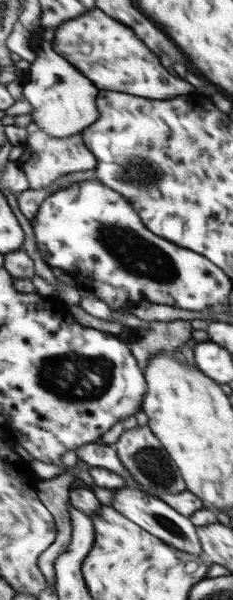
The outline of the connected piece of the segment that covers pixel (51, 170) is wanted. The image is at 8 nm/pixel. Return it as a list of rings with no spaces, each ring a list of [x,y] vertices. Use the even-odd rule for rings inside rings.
[[[31,124],[26,129],[28,131],[28,142],[24,145],[26,155],[24,155],[24,163],[21,163],[20,168],[24,171],[25,177],[30,183],[29,187],[32,189],[48,188],[62,175],[96,169],[98,161],[96,161],[94,153],[88,149],[86,142],[84,142],[83,133],[68,138],[56,138],[42,132],[42,128],[37,125]]]

